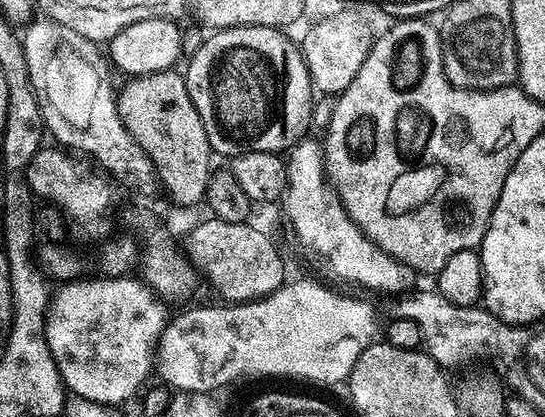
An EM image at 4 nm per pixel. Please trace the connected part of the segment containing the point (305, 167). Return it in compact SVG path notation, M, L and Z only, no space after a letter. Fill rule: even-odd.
M300 139L286 154L287 189L282 195L281 206L295 237L311 253L316 253L327 264L335 277L372 289L375 293L403 295L416 288L415 270L389 256L381 247L367 238L356 221L347 214L335 185L329 180L325 164L325 149L315 141Z

